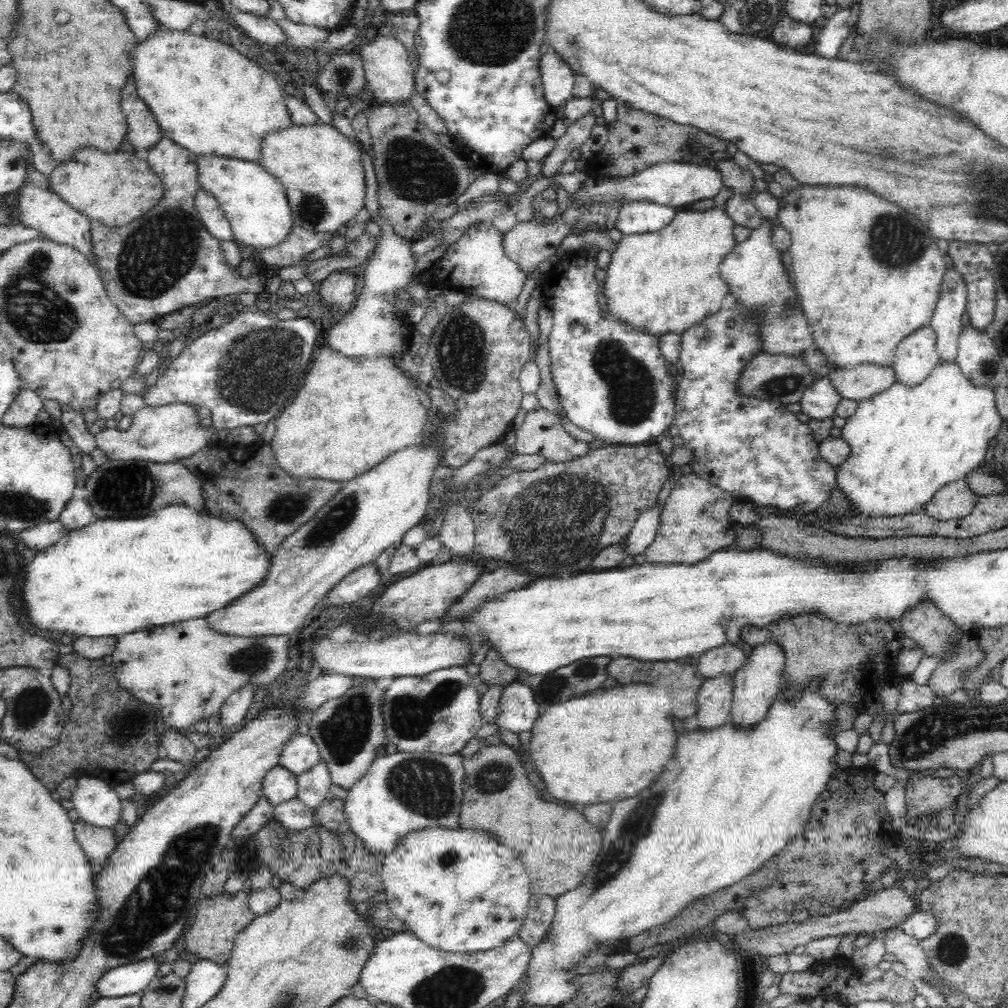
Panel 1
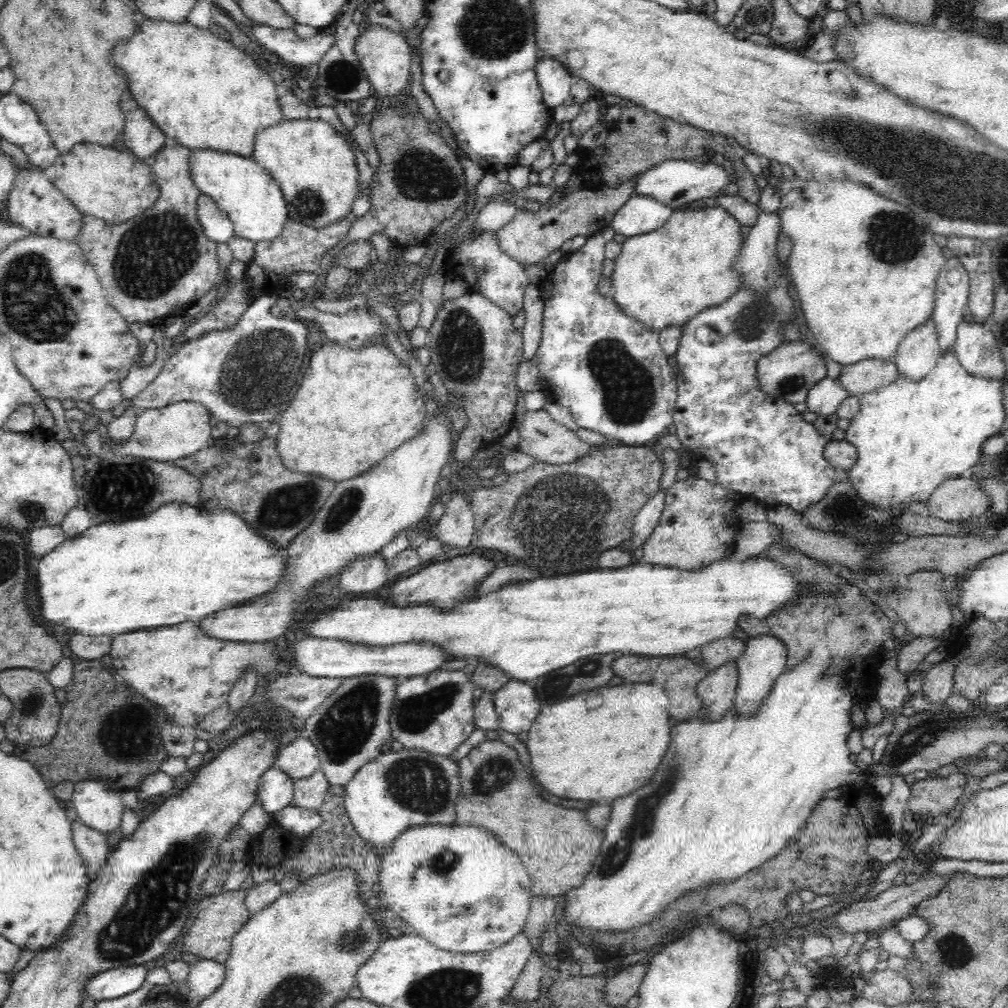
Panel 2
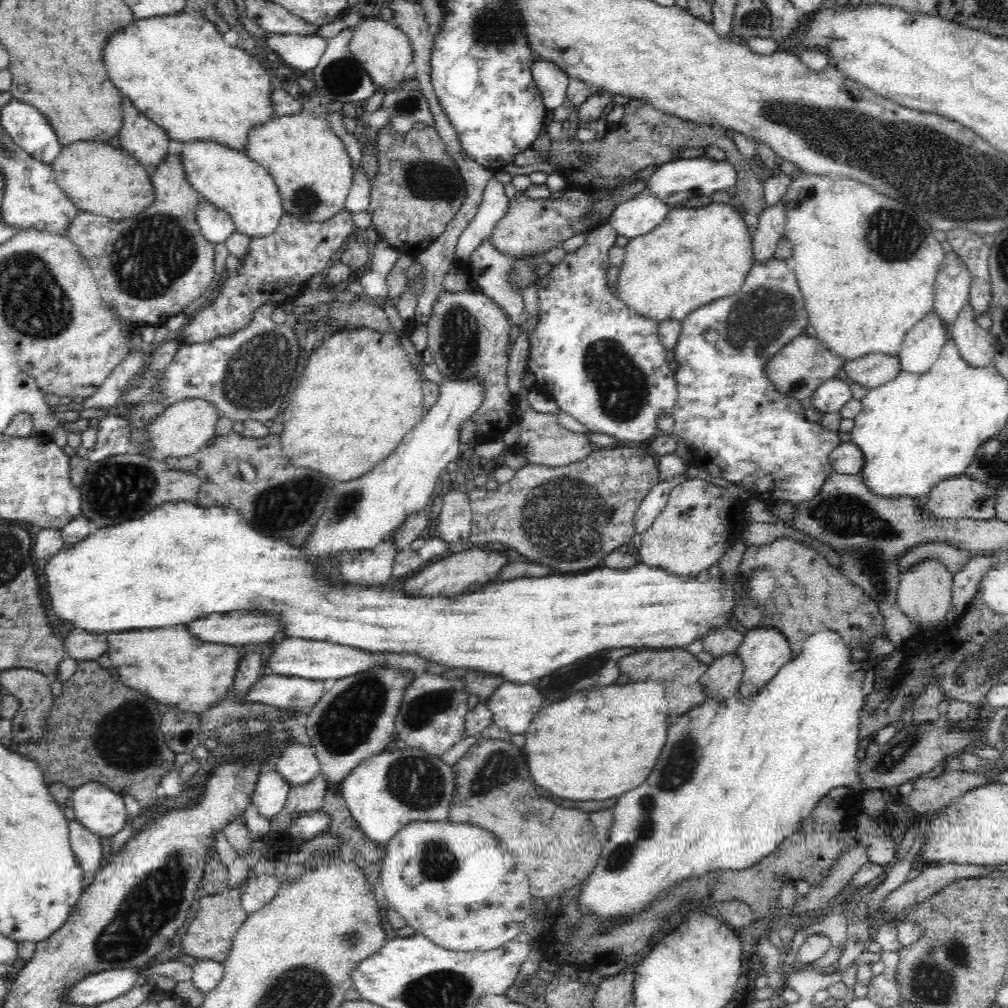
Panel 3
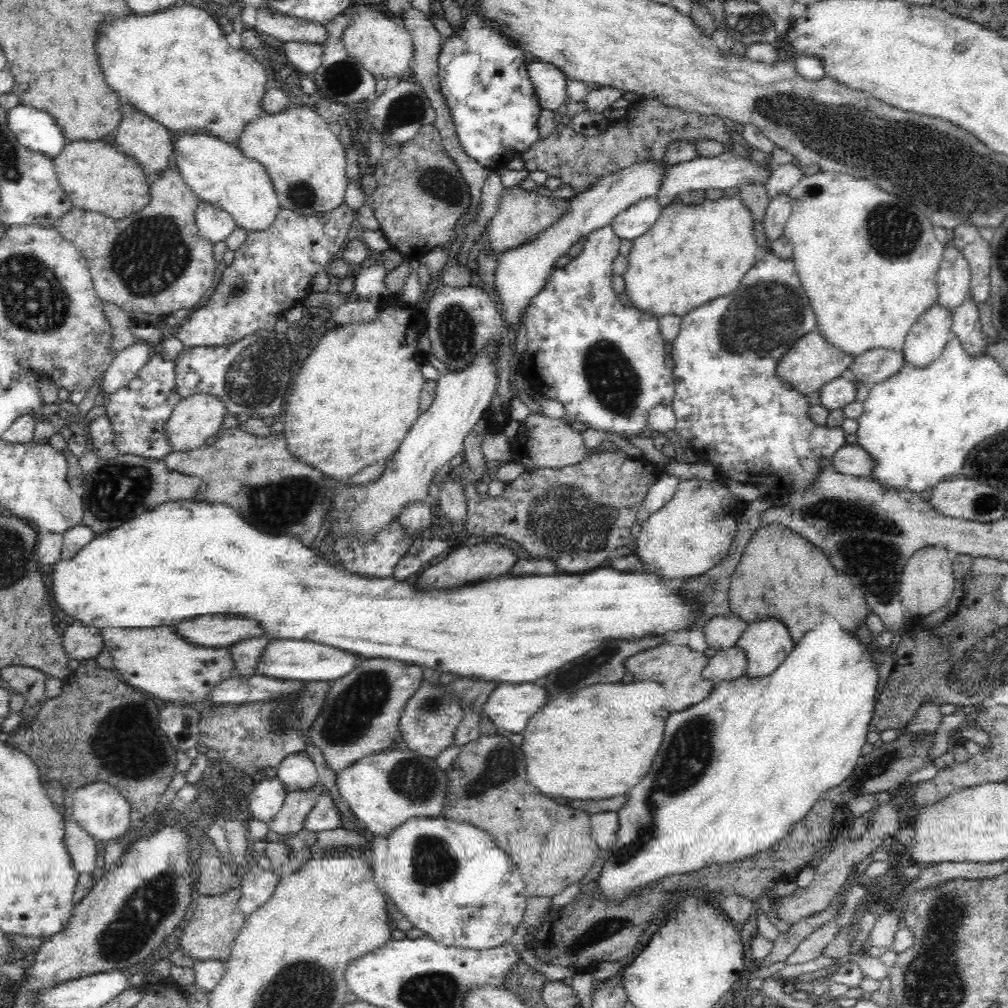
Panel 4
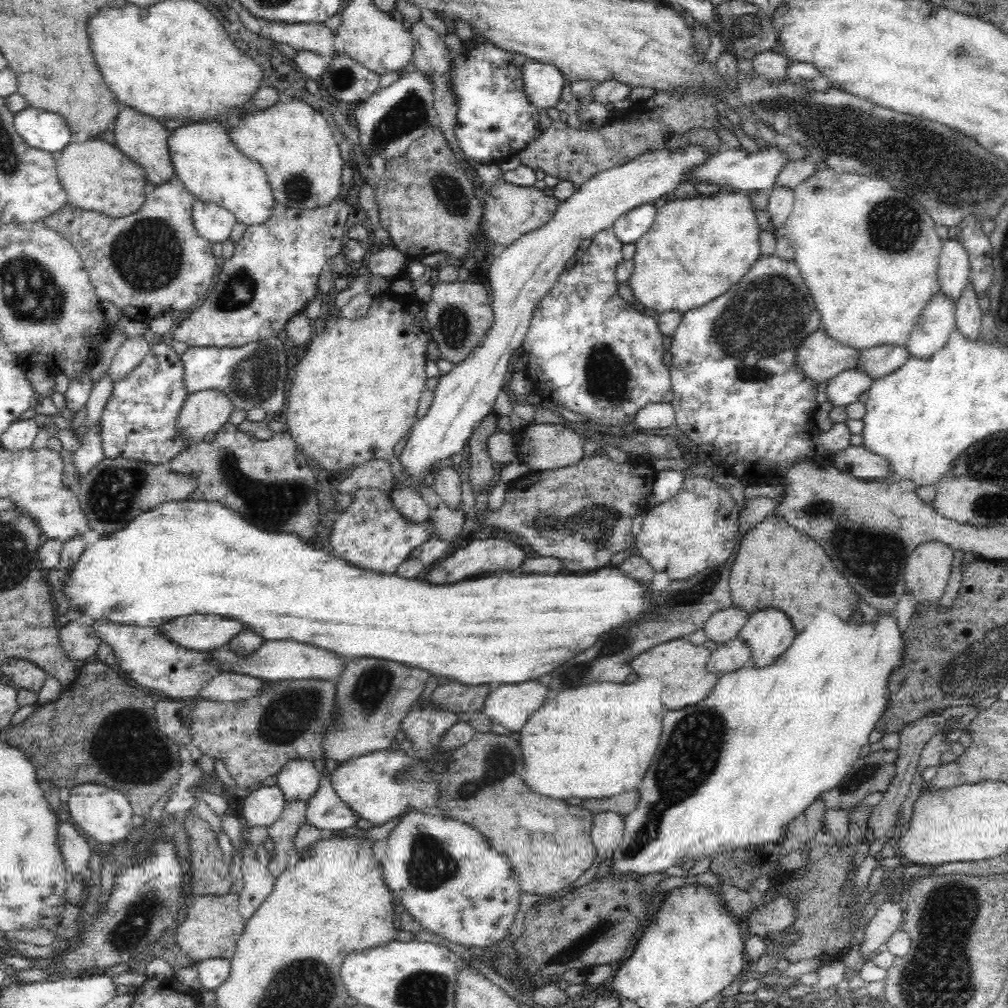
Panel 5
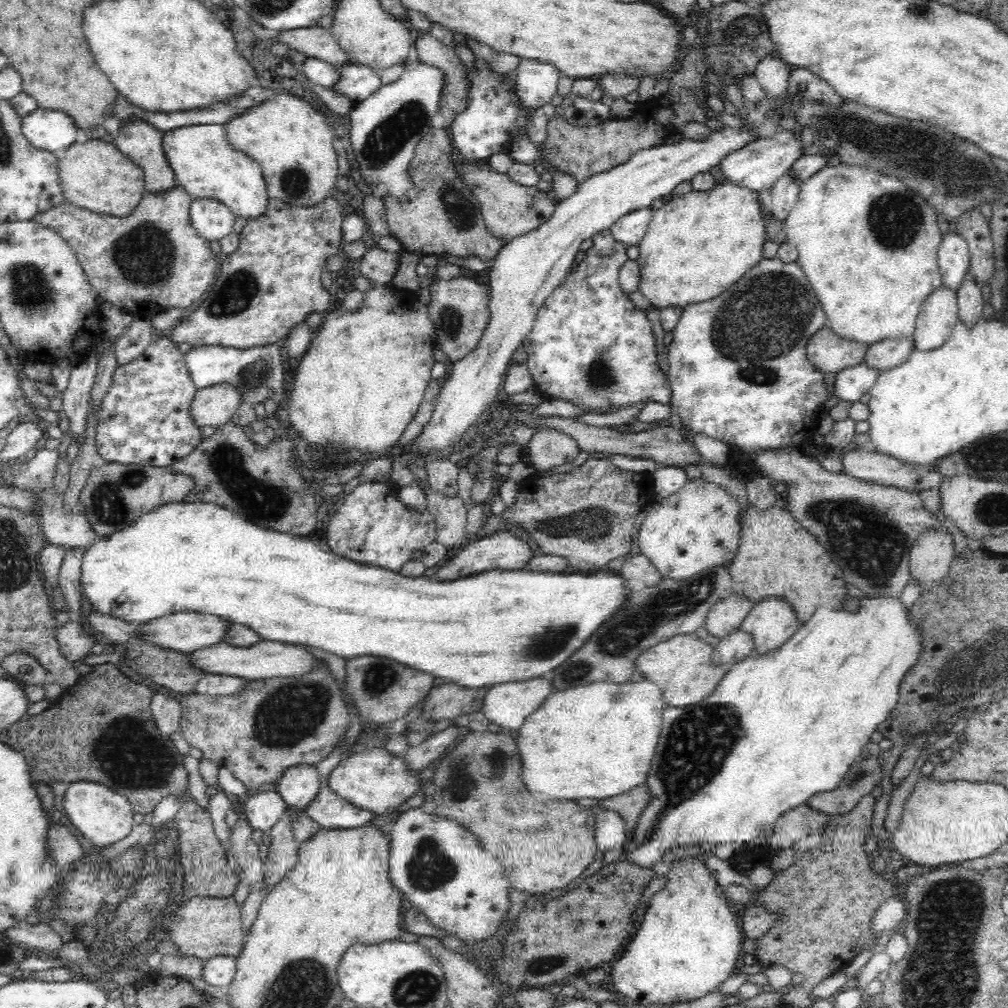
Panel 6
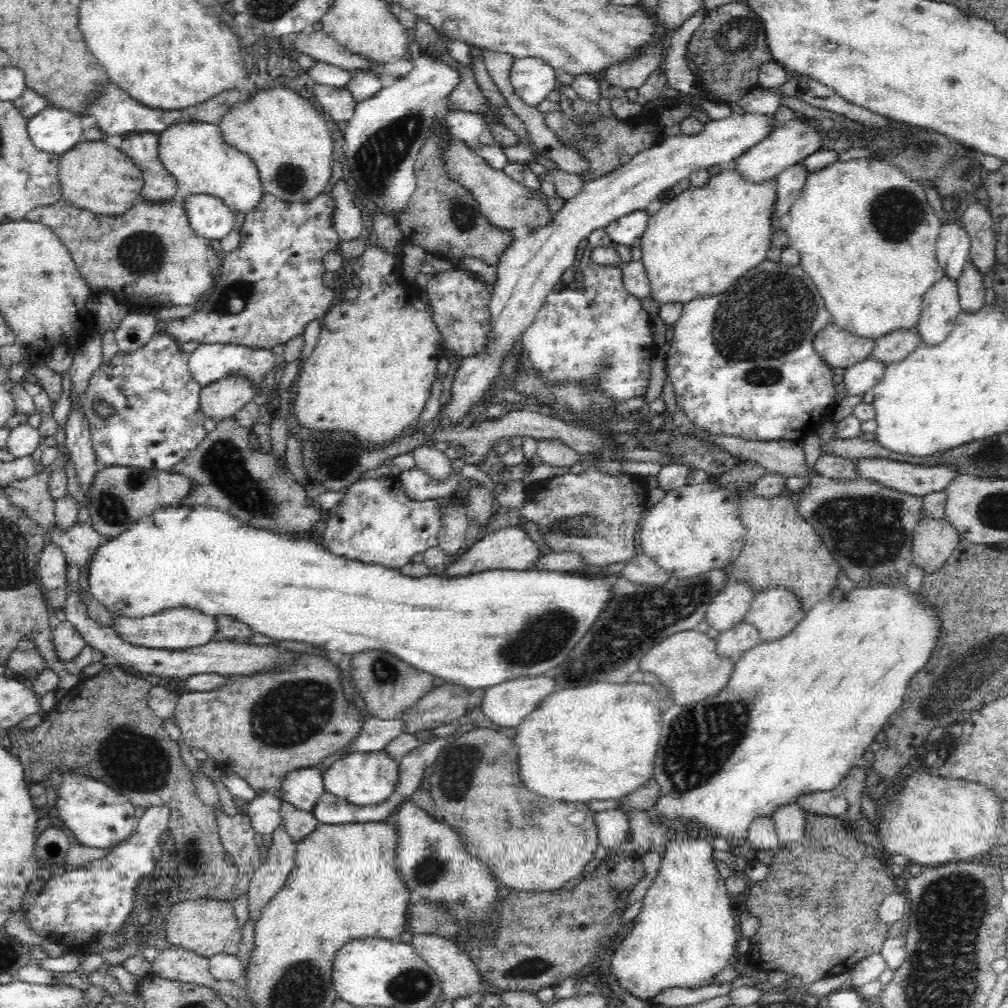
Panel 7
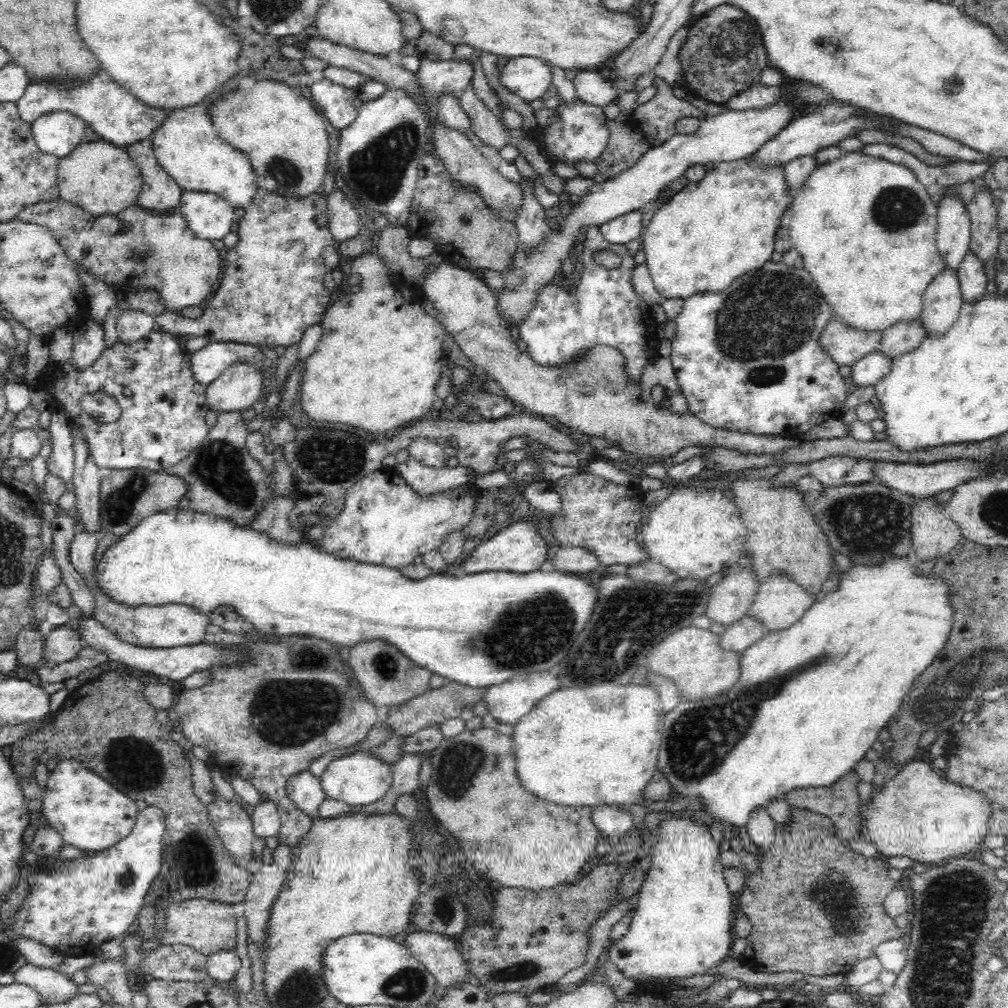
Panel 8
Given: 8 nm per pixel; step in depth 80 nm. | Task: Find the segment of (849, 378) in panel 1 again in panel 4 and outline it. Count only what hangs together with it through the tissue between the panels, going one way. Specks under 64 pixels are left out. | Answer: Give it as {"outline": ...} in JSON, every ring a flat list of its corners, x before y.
{"outline":[[878,348,853,357,847,372,853,380,875,385,894,376,905,365,901,351]]}

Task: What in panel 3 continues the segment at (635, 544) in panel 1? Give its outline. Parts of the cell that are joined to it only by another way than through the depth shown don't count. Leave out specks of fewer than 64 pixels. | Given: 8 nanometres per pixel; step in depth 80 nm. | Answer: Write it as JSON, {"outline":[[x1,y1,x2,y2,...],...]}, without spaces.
{"outline":[[687,472,680,473,669,481,660,481,650,489,638,507,634,517,634,530,638,534,646,532,654,519,664,510,668,500,668,492,672,487,681,484,687,479]]}

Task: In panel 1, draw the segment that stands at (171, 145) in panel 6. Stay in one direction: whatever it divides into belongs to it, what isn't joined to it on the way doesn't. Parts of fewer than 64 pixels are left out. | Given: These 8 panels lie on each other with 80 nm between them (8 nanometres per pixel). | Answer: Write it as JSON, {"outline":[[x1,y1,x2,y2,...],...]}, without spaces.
{"outline":[[202,155,197,157,196,161,199,186,215,196,230,223,236,243,262,250,276,246,290,234,295,222,286,189,264,165,218,155]]}

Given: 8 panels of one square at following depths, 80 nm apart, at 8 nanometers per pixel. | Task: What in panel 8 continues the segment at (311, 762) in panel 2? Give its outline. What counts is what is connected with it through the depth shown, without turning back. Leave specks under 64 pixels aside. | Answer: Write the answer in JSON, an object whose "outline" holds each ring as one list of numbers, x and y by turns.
{"outline":[[310,770,293,774,286,786,287,798,302,811,304,815,318,820,318,806,325,800,322,781]]}

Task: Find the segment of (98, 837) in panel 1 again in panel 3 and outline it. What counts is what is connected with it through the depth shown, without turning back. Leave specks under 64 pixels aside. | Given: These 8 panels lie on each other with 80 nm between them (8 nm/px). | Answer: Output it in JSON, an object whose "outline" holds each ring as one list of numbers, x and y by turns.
{"outline":[[75,819,69,822,69,841,78,864,82,867,85,887,90,886,96,873,100,870,102,845,100,837,90,833]]}

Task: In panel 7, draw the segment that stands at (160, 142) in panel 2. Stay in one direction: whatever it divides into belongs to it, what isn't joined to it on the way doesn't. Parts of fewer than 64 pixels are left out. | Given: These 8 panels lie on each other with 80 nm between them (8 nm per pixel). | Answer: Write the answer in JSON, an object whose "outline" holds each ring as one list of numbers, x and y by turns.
{"outline":[[132,133,122,137,119,148,143,172,142,198,155,204,174,198,177,187,177,181,160,160,158,143,157,133]]}

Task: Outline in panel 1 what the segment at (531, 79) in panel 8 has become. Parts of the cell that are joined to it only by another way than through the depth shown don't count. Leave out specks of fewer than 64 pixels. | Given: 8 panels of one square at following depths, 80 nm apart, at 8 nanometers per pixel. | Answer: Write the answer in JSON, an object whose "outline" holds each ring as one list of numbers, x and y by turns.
{"outline":[[544,51,538,64,542,74,543,89,552,107,565,103,571,96,576,75,558,53]]}

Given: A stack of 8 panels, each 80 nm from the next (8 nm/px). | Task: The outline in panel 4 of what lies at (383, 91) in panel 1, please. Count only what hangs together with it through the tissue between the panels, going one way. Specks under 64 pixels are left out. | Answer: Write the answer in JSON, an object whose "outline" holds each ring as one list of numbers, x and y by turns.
{"outline":[[360,4,360,8,354,12,352,24,345,28,341,36,345,49,370,72,376,81,387,80,396,82,406,78,408,64,413,59,413,40,410,33,404,29,404,25,396,26,392,20,388,20,384,13,372,12,368,6]]}

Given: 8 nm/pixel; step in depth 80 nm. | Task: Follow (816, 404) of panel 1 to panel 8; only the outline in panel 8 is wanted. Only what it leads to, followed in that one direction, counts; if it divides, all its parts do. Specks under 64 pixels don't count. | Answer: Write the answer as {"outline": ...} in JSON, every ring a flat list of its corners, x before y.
{"outline":[[874,351,851,366,849,377,856,388,874,386,890,372,890,364,888,355]]}

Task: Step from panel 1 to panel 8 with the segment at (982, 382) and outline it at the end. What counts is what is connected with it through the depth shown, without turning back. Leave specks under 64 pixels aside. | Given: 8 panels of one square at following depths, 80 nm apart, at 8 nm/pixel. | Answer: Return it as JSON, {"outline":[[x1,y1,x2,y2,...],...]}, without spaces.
{"outline":[[969,252,961,260,957,270,957,278,963,303,975,303,983,297,987,287,984,265,978,261,974,253]]}

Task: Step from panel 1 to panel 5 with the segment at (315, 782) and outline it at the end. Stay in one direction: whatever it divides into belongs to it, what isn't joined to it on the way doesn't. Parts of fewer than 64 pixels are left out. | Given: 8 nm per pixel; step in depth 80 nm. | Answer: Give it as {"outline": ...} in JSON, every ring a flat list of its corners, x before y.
{"outline":[[286,800,281,816,269,827,269,838,275,844,275,851,269,863,272,876,292,868,298,859,294,837,299,828,307,823,308,801]]}

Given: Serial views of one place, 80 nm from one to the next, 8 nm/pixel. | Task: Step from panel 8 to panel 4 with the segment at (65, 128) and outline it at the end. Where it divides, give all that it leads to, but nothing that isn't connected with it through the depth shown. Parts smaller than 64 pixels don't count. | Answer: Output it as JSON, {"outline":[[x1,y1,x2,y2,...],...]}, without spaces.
{"outline":[[18,104,6,112,6,124,18,143,34,153,56,158,64,148,65,136,54,118,42,110]]}

